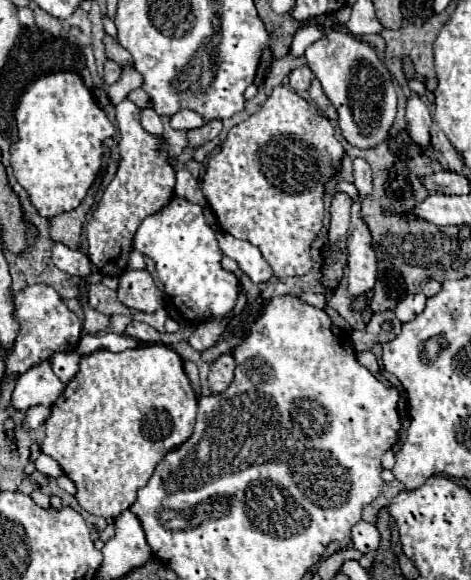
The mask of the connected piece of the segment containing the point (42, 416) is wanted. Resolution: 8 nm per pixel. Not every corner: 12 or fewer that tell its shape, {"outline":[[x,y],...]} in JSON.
{"outline":[[31,407],[25,429],[37,429],[51,415],[49,407]]}

